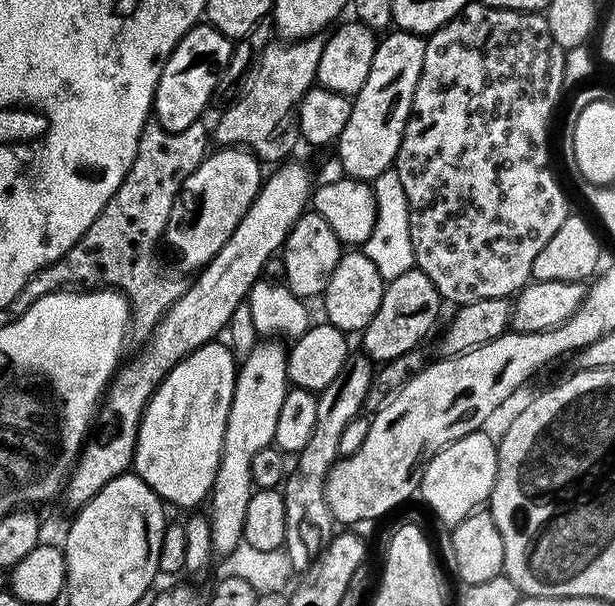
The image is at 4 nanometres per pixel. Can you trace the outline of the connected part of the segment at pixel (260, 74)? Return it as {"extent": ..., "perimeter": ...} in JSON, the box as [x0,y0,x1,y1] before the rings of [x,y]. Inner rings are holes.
{"extent":[213,36,327,164],"perimeter":[[[316,36],[313,38],[303,38],[299,42],[288,42],[286,40],[275,40],[272,41],[271,45],[267,47],[266,50],[263,51],[262,54],[258,55],[257,62],[259,62],[259,67],[255,70],[255,79],[251,82],[251,87],[247,90],[247,95],[244,96],[240,102],[235,102],[231,107],[228,108],[227,111],[224,112],[223,115],[219,118],[219,123],[216,124],[215,130],[213,126],[213,138],[219,141],[218,145],[223,148],[242,148],[244,150],[251,151],[252,154],[255,155],[256,158],[262,160],[264,163],[270,164],[271,161],[275,161],[275,164],[283,164],[288,161],[292,156],[291,150],[287,146],[278,146],[275,143],[275,137],[279,134],[279,129],[282,128],[283,125],[286,124],[287,121],[292,121],[293,115],[298,111],[299,105],[302,104],[304,96],[309,93],[309,91],[314,90],[318,80],[319,80],[319,69],[321,68],[321,56],[325,56],[325,44],[327,43],[327,38],[323,36]]]}

